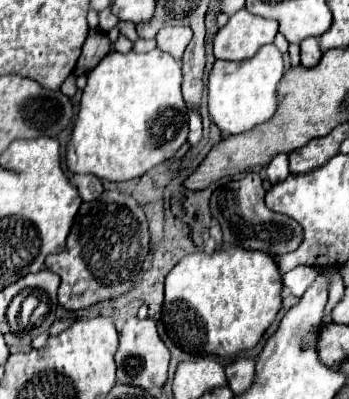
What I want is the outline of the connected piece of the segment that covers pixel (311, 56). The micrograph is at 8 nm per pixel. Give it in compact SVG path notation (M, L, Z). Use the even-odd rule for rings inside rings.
M309 37L301 43L301 65L311 69L321 61L321 49L319 49L319 41L315 37Z

